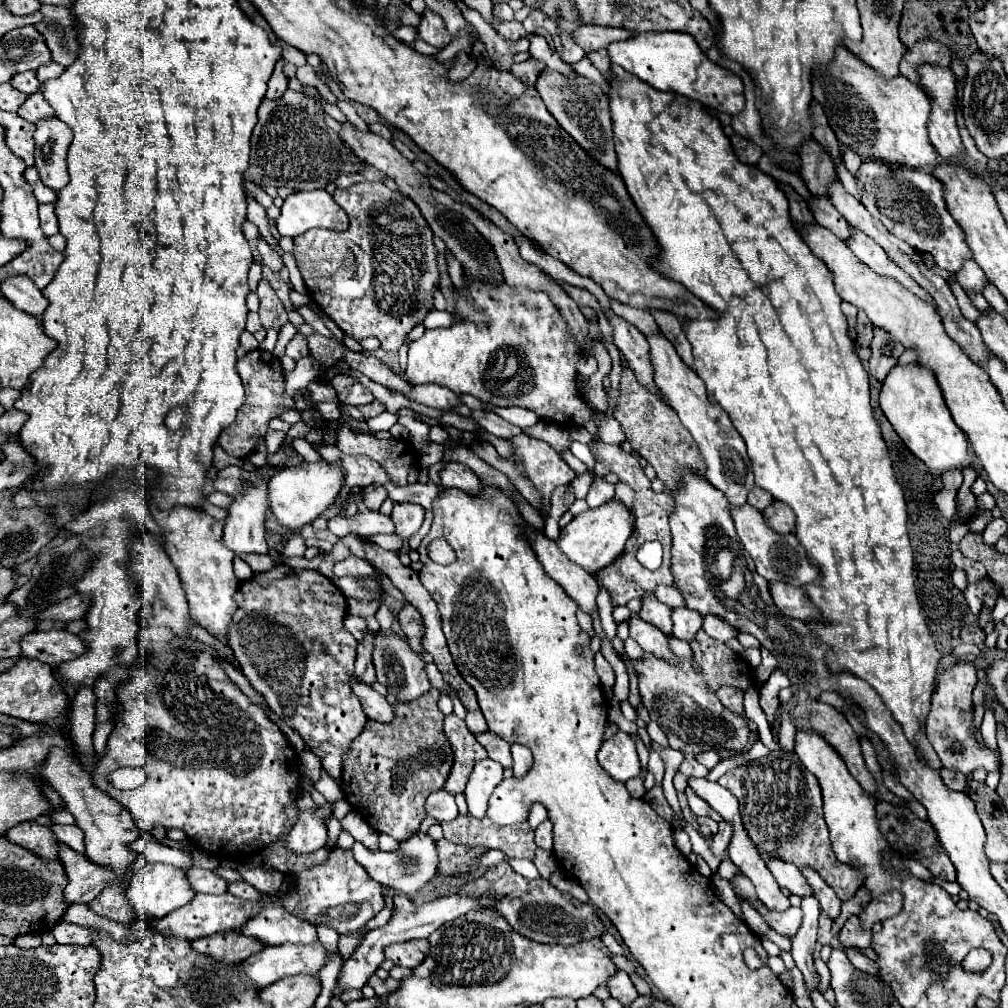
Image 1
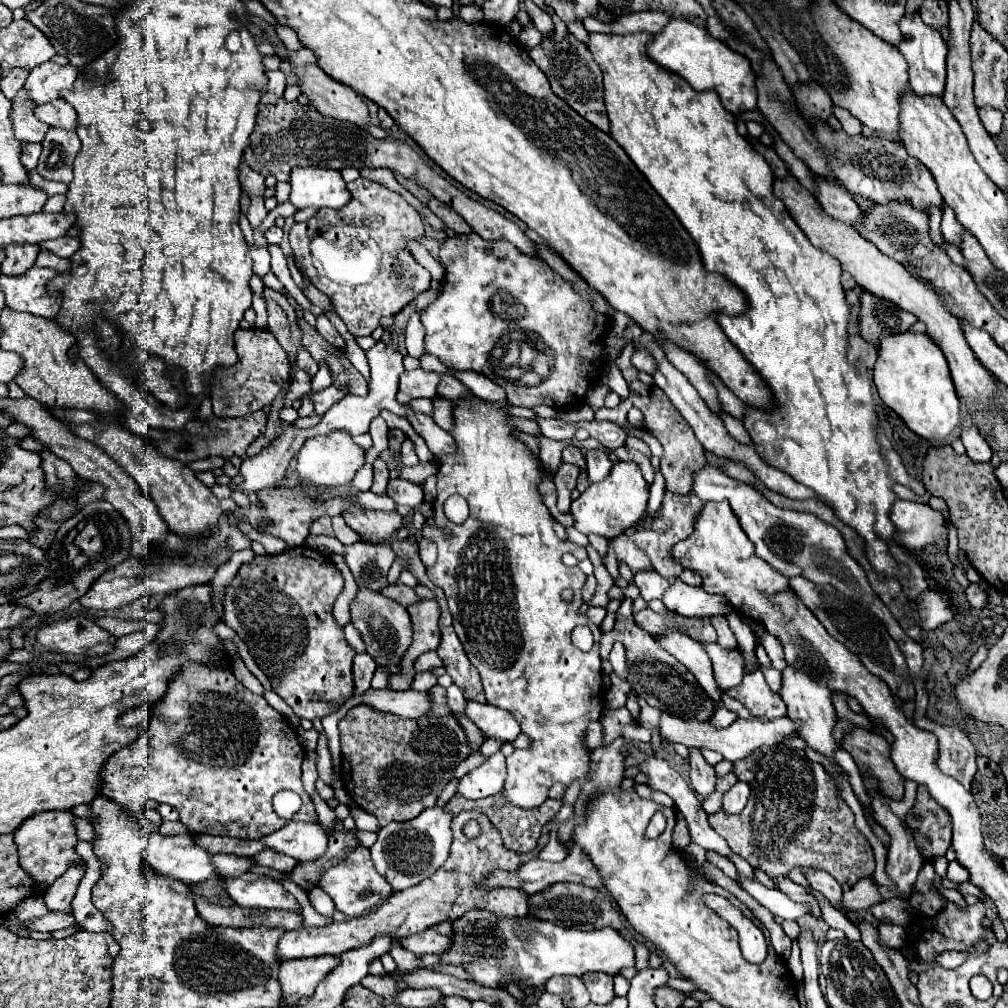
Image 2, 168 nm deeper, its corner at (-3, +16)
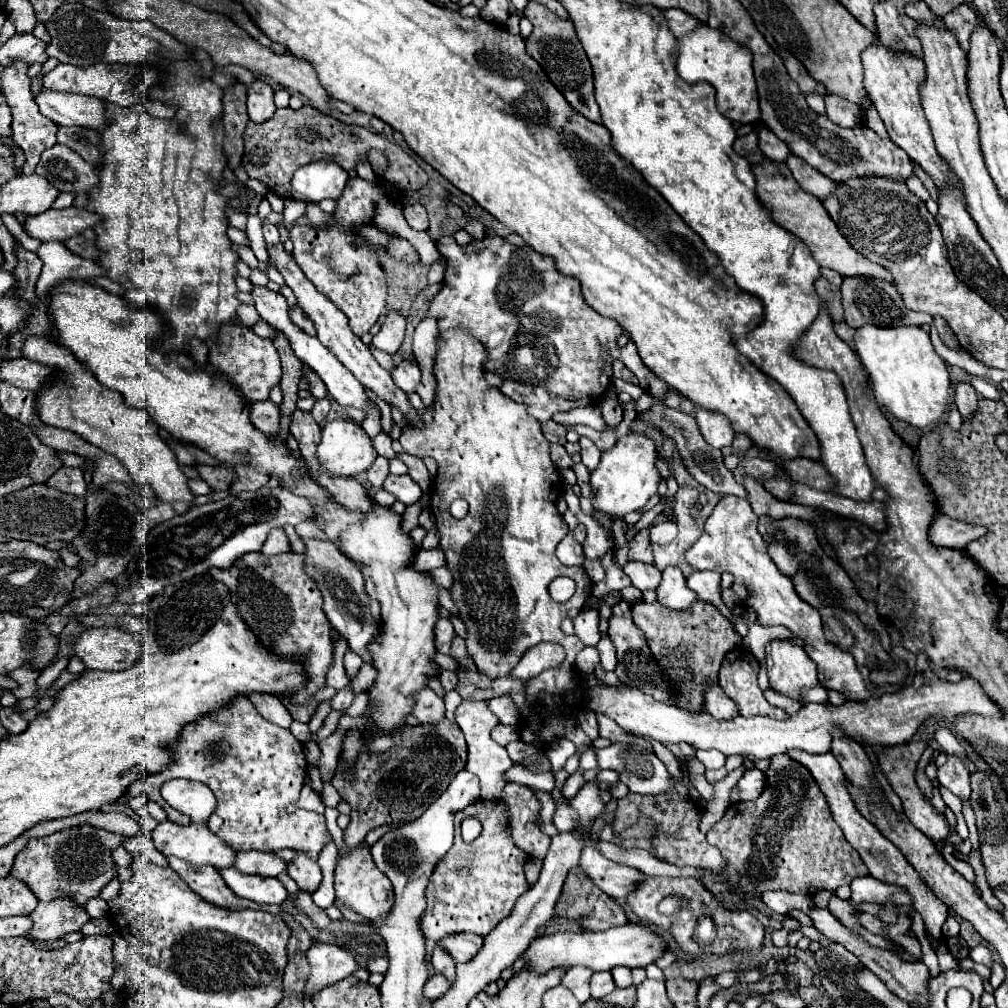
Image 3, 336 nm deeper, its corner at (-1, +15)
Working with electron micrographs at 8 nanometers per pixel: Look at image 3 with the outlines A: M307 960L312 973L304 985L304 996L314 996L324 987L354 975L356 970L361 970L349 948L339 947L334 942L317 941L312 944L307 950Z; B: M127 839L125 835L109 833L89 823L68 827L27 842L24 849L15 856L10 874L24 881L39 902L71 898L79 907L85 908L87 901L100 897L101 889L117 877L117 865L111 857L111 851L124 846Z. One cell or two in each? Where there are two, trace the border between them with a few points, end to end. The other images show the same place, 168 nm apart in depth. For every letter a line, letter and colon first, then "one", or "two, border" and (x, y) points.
A: one
B: one

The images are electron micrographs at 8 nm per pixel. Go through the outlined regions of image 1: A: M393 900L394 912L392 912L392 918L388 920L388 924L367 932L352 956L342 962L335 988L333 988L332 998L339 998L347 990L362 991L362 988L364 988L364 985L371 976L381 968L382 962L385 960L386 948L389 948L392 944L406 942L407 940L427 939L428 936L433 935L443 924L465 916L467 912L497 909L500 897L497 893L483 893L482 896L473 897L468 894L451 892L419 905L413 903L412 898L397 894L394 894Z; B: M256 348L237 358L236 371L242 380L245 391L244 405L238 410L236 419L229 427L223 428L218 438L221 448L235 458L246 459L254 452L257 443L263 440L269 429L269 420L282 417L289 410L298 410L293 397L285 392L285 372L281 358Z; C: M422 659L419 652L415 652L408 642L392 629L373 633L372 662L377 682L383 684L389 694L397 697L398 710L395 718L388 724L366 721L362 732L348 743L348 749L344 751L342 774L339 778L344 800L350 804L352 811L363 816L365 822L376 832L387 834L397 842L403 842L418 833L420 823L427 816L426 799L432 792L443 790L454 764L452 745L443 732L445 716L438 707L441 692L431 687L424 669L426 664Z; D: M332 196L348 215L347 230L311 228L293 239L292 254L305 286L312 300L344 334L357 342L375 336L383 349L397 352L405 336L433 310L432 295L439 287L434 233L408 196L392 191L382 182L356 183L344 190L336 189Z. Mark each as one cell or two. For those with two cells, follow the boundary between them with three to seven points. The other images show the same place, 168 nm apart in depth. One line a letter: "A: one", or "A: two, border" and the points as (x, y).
A: one
B: one
C: two, border (430, 686), (411, 701), (399, 702)
D: one

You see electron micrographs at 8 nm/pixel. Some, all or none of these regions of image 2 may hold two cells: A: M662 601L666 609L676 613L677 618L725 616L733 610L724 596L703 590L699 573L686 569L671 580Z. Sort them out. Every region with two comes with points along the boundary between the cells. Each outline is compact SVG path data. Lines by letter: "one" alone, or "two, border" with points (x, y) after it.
A: two, border (675, 578), (689, 585), (701, 587)

